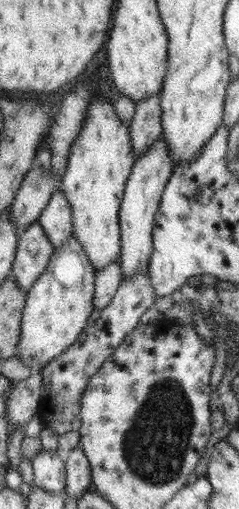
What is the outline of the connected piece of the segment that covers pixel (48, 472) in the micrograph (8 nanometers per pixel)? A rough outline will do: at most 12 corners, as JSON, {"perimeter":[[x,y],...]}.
{"perimeter":[[43,449],[31,461],[32,485],[62,493],[66,464],[60,450]]}

